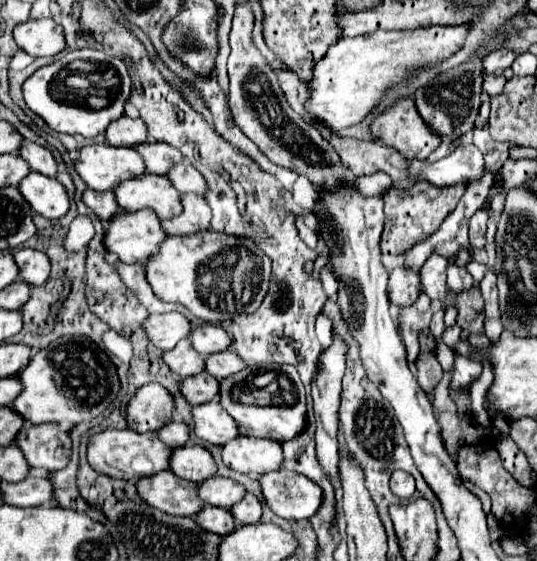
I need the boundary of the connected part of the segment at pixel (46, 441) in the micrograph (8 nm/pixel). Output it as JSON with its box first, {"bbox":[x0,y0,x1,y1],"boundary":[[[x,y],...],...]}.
{"bbox":[16,424,72,472],"boundary":[[[26,424],[16,442],[34,468],[56,472],[62,470],[72,456],[72,438],[58,424]]]}

